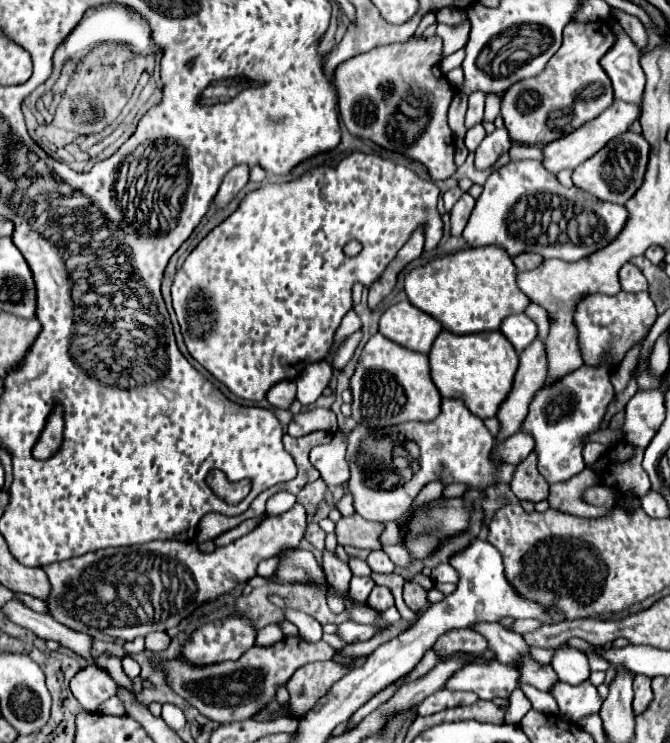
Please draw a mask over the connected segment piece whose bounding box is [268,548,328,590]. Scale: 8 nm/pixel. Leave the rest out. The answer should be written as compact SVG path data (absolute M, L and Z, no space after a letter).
M300 548L280 556L278 572L272 578L268 578L268 582L272 582L272 580L276 580L276 582L316 582L328 590L322 568L318 566L312 552L300 550Z

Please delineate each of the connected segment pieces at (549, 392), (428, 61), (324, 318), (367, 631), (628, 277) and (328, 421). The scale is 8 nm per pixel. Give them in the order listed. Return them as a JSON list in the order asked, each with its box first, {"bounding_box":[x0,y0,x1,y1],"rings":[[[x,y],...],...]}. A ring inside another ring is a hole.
[{"bounding_box":[522,364,614,484],"rings":[[[600,364],[600,368],[582,366],[576,372],[564,376],[556,384],[536,392],[528,416],[522,424],[522,432],[530,432],[536,440],[534,452],[538,454],[538,470],[548,484],[566,482],[586,468],[582,460],[582,440],[584,436],[596,432],[604,418],[606,406],[614,398],[614,388],[610,384],[612,366]]]},{"bounding_box":[334,36,456,180],"rings":[[[412,36],[404,44],[400,42],[386,44],[372,48],[372,52],[358,54],[352,60],[342,62],[334,74],[338,92],[338,110],[348,132],[354,136],[370,138],[372,142],[376,142],[386,150],[394,150],[422,162],[428,168],[432,180],[446,180],[456,172],[454,140],[446,122],[448,106],[456,90],[450,84],[450,80],[446,80],[446,74],[440,68],[440,60],[442,60],[442,40],[438,36],[432,38]]]},{"bounding_box":[172,152,442,400],"rings":[[[353,152],[338,162],[338,166],[316,166],[310,168],[308,172],[304,172],[300,178],[292,180],[292,182],[284,182],[284,184],[266,184],[250,194],[244,196],[244,200],[240,202],[238,210],[234,214],[230,214],[220,226],[214,228],[212,234],[208,234],[184,260],[182,268],[176,272],[174,276],[174,284],[172,284],[172,302],[174,302],[174,312],[178,318],[178,324],[182,328],[182,336],[184,342],[188,346],[190,356],[200,362],[216,380],[220,380],[222,384],[226,384],[230,388],[232,394],[236,394],[238,398],[244,400],[262,400],[266,398],[266,392],[282,382],[282,380],[294,380],[304,368],[314,362],[322,362],[330,356],[332,346],[334,346],[334,334],[340,326],[340,320],[352,310],[352,286],[354,282],[364,282],[364,286],[370,286],[372,282],[376,282],[380,278],[380,274],[384,272],[384,268],[390,264],[390,260],[396,256],[396,252],[408,242],[408,238],[412,236],[412,232],[418,226],[424,226],[424,238],[426,238],[426,246],[428,250],[434,250],[436,244],[442,238],[442,220],[440,214],[436,210],[436,202],[438,202],[438,186],[434,182],[422,180],[416,172],[412,172],[406,166],[394,164],[390,160],[380,158],[376,153]],[[348,240],[360,240],[360,244],[364,246],[360,252],[360,258],[346,258],[346,254],[342,252],[344,244]]]},{"bounding_box":[338,622,378,642],"rings":[[[342,622],[338,626],[338,634],[342,636],[342,640],[350,642],[364,642],[370,640],[374,634],[378,632],[378,628],[374,624],[358,624],[358,622]]]},{"bounding_box":[620,264,646,292],"rings":[[[624,264],[620,268],[620,286],[624,292],[642,292],[646,286],[644,274],[634,264]]]},{"bounding_box":[288,408,338,438],"rings":[[[314,408],[308,412],[294,414],[294,418],[288,426],[288,434],[294,438],[306,436],[306,434],[316,432],[316,430],[324,430],[324,432],[334,434],[338,430],[336,414],[332,410],[326,410],[326,408]]]}]

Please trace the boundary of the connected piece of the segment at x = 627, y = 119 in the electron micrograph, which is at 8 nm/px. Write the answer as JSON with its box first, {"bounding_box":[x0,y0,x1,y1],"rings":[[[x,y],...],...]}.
{"bounding_box":[542,100,640,174],"rings":[[[616,100],[616,102],[612,104],[612,108],[606,108],[600,116],[588,120],[588,122],[586,122],[584,126],[580,126],[576,132],[568,134],[568,136],[562,136],[560,140],[556,140],[556,142],[552,142],[552,144],[546,144],[546,146],[542,148],[542,154],[544,154],[542,164],[544,164],[544,168],[546,168],[548,172],[552,172],[552,174],[558,174],[558,172],[564,170],[564,168],[574,170],[574,168],[580,166],[584,160],[588,160],[588,156],[594,156],[600,148],[604,148],[604,144],[606,144],[608,140],[616,138],[620,132],[626,132],[628,126],[630,126],[634,120],[638,120],[638,116],[640,116],[640,108],[636,108],[634,104],[624,104],[622,100]]]}

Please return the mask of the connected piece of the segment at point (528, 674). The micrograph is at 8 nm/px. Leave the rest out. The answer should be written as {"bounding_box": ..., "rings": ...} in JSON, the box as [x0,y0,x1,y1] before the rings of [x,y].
{"bounding_box":[522,664,558,692],"rings":[[[528,664],[528,668],[524,668],[524,680],[522,682],[530,684],[542,692],[550,692],[554,688],[554,684],[558,682],[558,676],[552,670],[552,666],[536,668],[536,664]]]}

